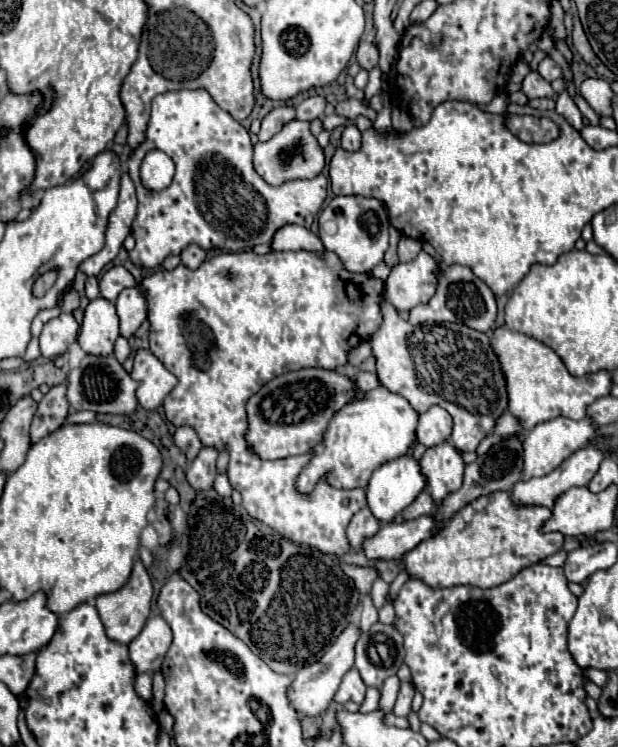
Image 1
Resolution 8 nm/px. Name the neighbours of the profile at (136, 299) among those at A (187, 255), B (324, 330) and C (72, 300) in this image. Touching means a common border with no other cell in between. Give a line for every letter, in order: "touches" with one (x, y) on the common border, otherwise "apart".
A: apart
B: touches (146, 301)
C: apart

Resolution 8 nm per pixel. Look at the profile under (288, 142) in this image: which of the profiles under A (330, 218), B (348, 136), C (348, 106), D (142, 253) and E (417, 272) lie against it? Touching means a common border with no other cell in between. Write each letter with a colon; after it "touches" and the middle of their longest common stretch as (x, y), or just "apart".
A: apart
B: apart
C: apart
D: touches (283, 182)
E: apart

